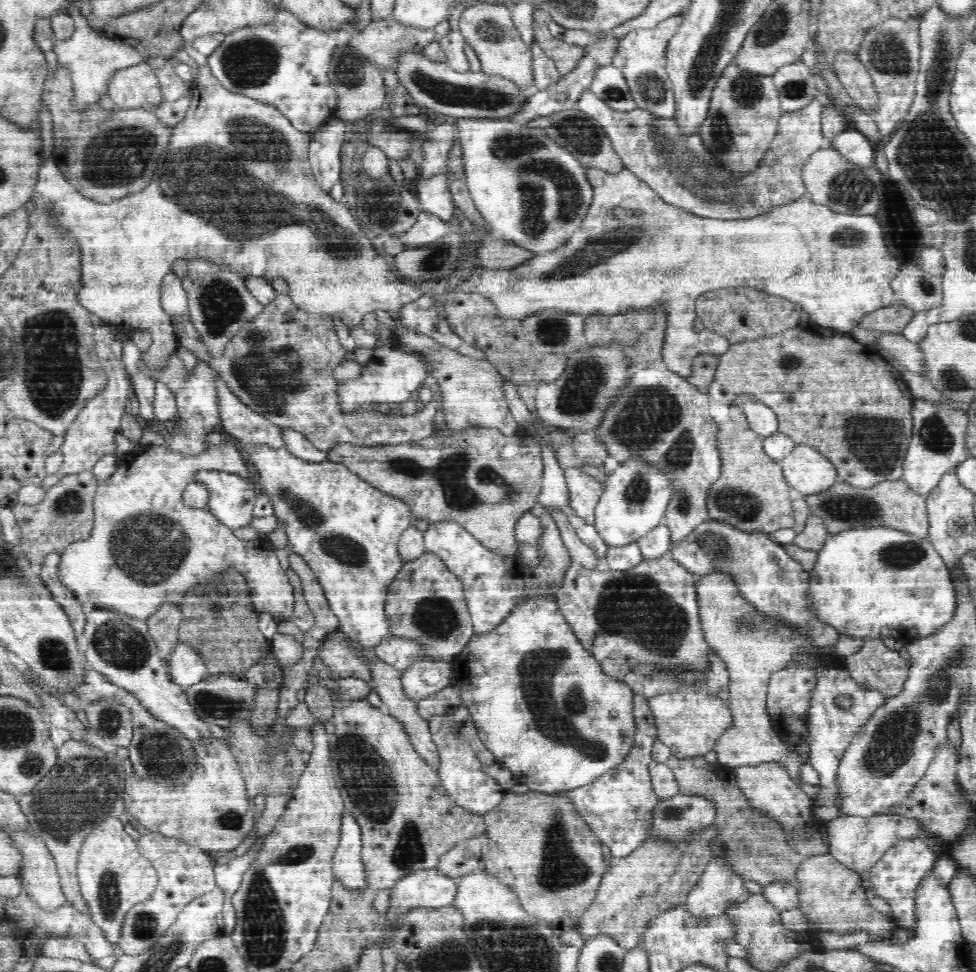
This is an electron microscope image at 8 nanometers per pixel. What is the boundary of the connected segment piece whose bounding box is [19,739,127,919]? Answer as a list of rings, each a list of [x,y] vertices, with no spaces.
[[[74,739],[64,743],[57,754],[59,758],[54,769],[32,794],[22,795],[19,803],[28,823],[46,839],[46,845],[57,864],[61,890],[68,904],[91,919],[92,911],[79,886],[77,852],[84,837],[96,825],[110,815],[117,818],[127,811],[124,801],[124,760],[114,748],[97,748]]]

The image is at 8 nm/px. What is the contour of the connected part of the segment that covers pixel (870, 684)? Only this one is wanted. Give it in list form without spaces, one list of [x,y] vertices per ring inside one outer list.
[[[879,638],[866,640],[858,652],[841,655],[839,664],[856,687],[862,690],[874,690],[885,697],[897,695],[901,691],[902,683],[909,671],[909,662],[906,657],[896,650],[890,650]]]

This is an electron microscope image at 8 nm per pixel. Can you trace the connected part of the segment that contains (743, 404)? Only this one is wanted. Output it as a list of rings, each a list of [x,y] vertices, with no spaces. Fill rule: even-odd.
[[[740,391],[734,398],[734,406],[743,411],[750,423],[750,428],[762,438],[779,431],[777,414],[772,408],[757,400],[755,394]]]

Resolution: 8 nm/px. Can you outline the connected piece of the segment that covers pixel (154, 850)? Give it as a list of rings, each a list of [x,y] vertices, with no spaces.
[[[148,831],[138,838],[139,851],[147,857],[155,870],[157,884],[154,892],[142,902],[128,909],[120,927],[117,946],[122,953],[140,954],[158,942],[178,914],[192,900],[211,892],[215,886],[215,861],[200,847],[177,836],[166,836],[160,831]]]

